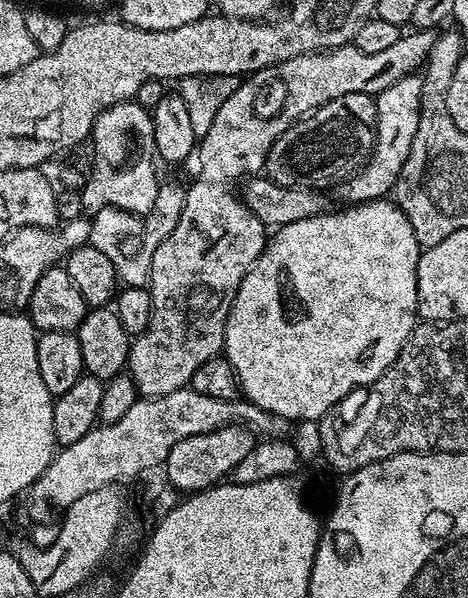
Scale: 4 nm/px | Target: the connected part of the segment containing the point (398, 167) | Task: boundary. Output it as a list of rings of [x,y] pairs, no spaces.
[[[413,74],[400,78],[394,82],[394,86],[386,86],[386,90],[376,93],[376,147],[354,175],[335,185],[334,193],[343,205],[365,204],[391,197],[395,193],[398,174],[402,174],[402,166],[406,166],[406,158],[410,158],[410,146],[414,146],[414,133],[418,130],[422,106],[423,82],[423,75]]]

